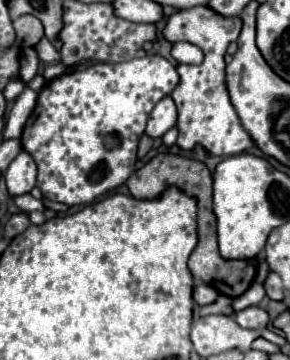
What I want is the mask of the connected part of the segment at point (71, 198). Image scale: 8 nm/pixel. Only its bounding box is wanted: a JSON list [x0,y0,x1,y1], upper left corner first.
[23,55,179,205]

